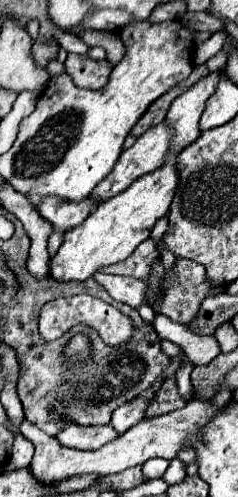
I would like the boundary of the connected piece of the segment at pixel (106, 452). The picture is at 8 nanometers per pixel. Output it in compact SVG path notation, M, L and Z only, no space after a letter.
M188 401L182 409L170 411L162 417L142 419L140 423L130 427L124 435L120 435L116 441L110 441L108 445L104 445L104 449L96 449L96 451L80 451L80 449L64 447L64 445L60 445L60 441L56 437L46 435L42 429L28 423L26 419L20 425L20 433L26 439L30 439L36 447L30 469L32 469L32 473L36 473L36 477L40 477L40 481L60 481L60 477L74 477L78 473L100 473L102 477L106 477L106 475L120 473L124 469L142 465L144 461L148 461L152 457L174 459L178 455L178 451L184 449L182 441L188 435L196 435L196 429L200 429L200 425L206 425L206 421L210 421L218 411L220 409L216 409L208 401Z

